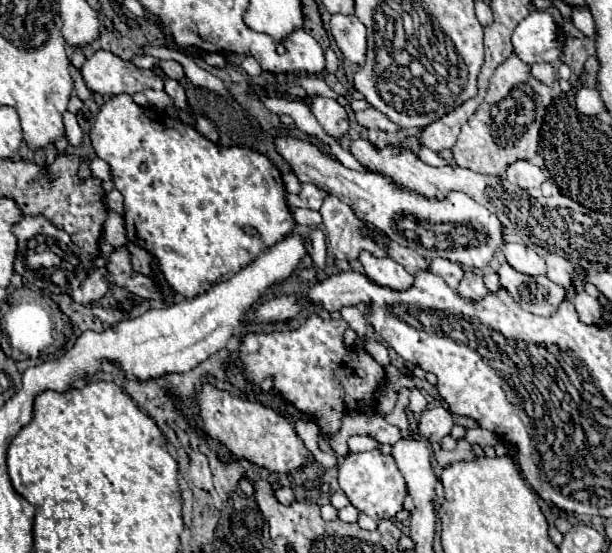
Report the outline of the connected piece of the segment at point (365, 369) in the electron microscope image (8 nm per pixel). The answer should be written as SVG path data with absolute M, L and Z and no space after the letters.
M312 315L296 331L246 335L240 343L240 351L234 353L234 359L254 385L260 385L266 377L274 377L276 393L298 411L312 413L322 431L336 433L344 409L356 409L360 401L372 407L376 391L386 379L384 369L366 351L348 349L344 345L346 327L346 321L324 321L318 315Z

